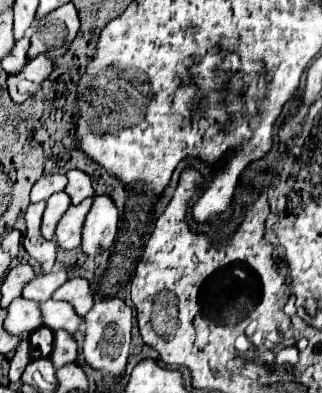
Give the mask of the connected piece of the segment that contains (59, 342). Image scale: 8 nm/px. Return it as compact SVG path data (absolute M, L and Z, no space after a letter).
M62 329L56 331L54 333L54 347L52 347L52 355L50 355L54 369L60 369L68 363L74 363L76 357L78 357L78 347L76 347L74 337Z

